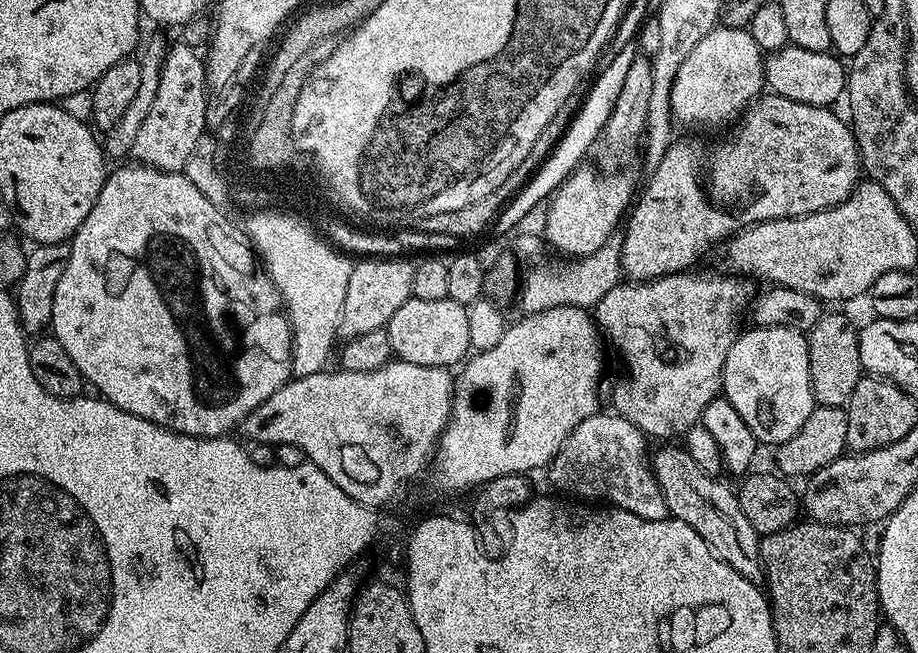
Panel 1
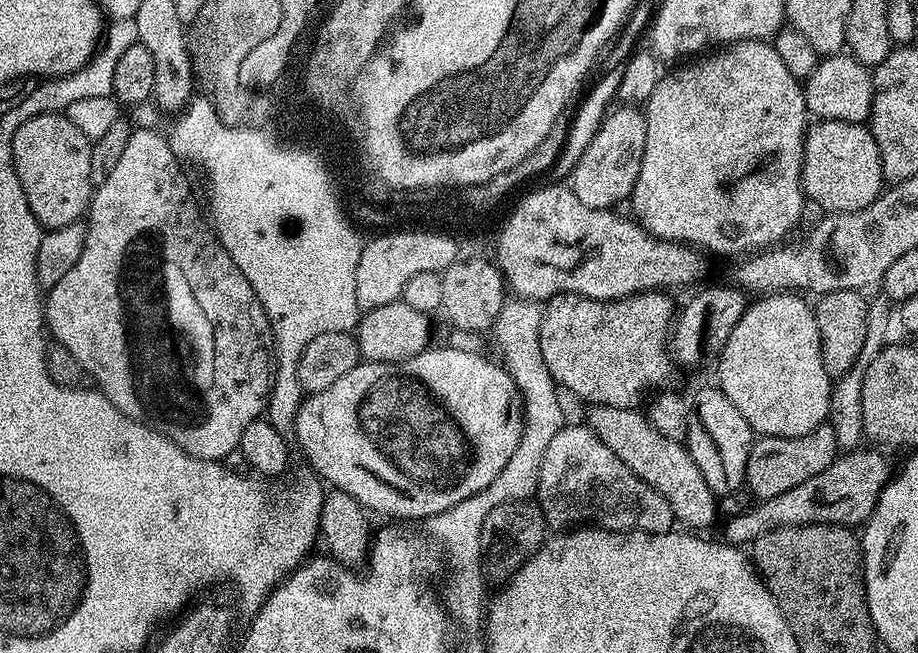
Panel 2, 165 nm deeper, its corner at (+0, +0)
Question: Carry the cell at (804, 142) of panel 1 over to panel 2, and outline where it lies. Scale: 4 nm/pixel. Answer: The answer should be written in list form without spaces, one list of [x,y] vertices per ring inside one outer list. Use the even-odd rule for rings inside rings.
[[[817,119],[815,123],[809,127],[804,133],[804,165],[802,166],[802,174],[800,175],[800,185],[804,187],[804,195],[809,201],[812,200],[818,207],[824,208],[825,213],[833,212],[853,212],[854,210],[862,210],[866,206],[870,206],[870,202],[874,202],[885,191],[886,181],[882,174],[882,154],[878,154],[878,142],[874,142],[871,127],[864,124],[851,124],[850,122],[842,122],[841,120],[821,120]]]

